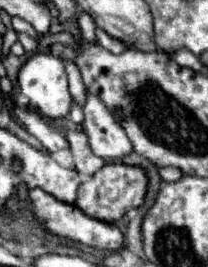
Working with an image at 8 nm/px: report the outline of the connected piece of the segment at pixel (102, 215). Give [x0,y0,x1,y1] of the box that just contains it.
[76,165,146,223]

